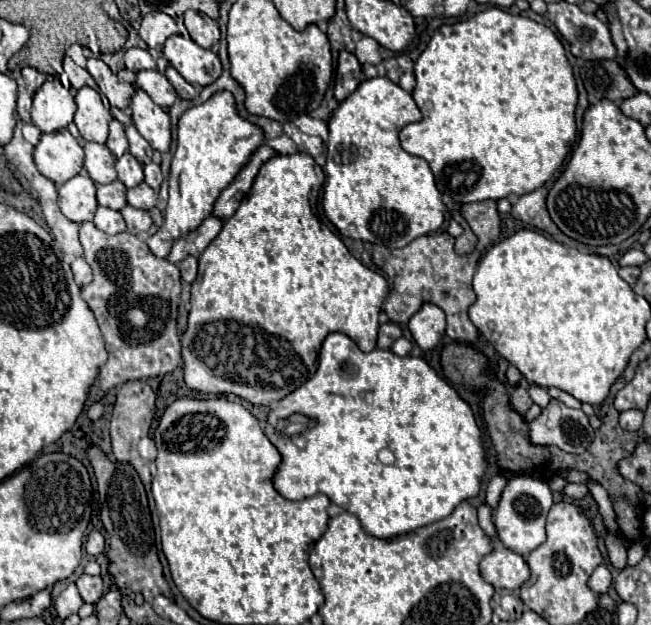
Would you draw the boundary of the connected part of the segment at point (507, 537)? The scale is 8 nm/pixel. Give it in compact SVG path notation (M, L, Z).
M527 475L513 477L503 489L499 509L495 515L495 529L497 529L501 543L507 549L515 551L517 555L527 557L533 549L537 549L545 541L545 517L551 505L553 505L553 497L545 481L539 481Z

